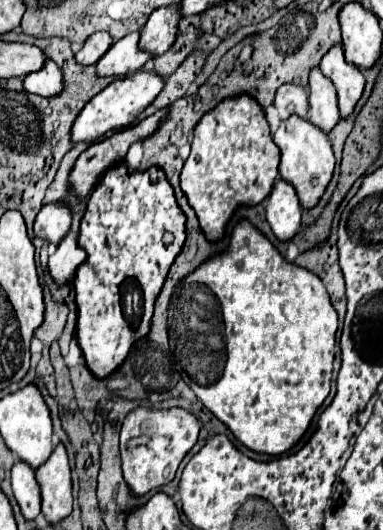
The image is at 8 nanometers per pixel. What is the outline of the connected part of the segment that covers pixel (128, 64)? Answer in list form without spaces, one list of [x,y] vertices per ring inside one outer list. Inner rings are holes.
[[[138,32],[124,36],[114,42],[110,50],[96,62],[96,74],[104,76],[128,76],[132,70],[140,68],[152,54],[138,48]]]

